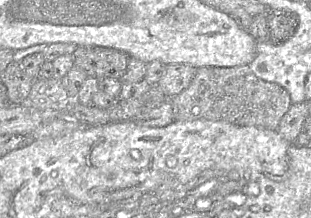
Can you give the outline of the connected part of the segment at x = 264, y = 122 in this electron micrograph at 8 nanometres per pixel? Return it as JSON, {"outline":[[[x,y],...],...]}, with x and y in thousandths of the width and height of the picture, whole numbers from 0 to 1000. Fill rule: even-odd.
{"outline":[[[797,298],[643,307],[595,413],[537,454],[553,468],[559,555],[662,546],[865,596],[894,592],[904,541],[939,482],[916,404],[830,358]]]}

